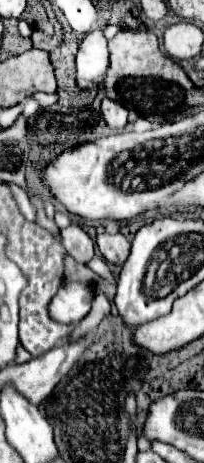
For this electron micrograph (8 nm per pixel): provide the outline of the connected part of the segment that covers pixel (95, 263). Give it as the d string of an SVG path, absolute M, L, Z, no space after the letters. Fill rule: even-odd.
M95 255L87 266L107 282L117 284L117 280L115 280L115 277L111 273L107 262L102 257Z

